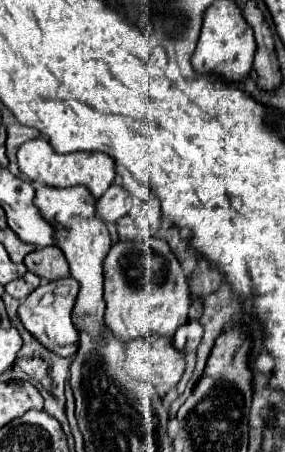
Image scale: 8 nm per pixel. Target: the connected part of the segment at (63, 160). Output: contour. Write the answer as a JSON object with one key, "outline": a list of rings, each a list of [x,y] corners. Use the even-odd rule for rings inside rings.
{"outline":[[[34,139],[24,143],[18,149],[18,167],[20,171],[30,179],[30,181],[42,181],[44,185],[50,187],[74,187],[74,185],[84,185],[94,199],[98,199],[114,181],[114,161],[104,155],[104,153],[68,153],[60,155],[56,153],[48,141],[44,139]]]}

